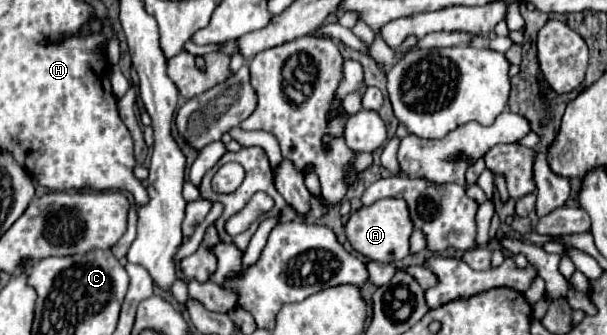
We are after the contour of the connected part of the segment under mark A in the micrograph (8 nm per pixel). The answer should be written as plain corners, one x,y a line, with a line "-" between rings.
383,198
371,206
361,206
357,212
351,212
345,224
345,236
351,246
363,256
381,262
381,264
397,264
409,256
409,236
413,232
413,224
409,220
407,204
395,198

